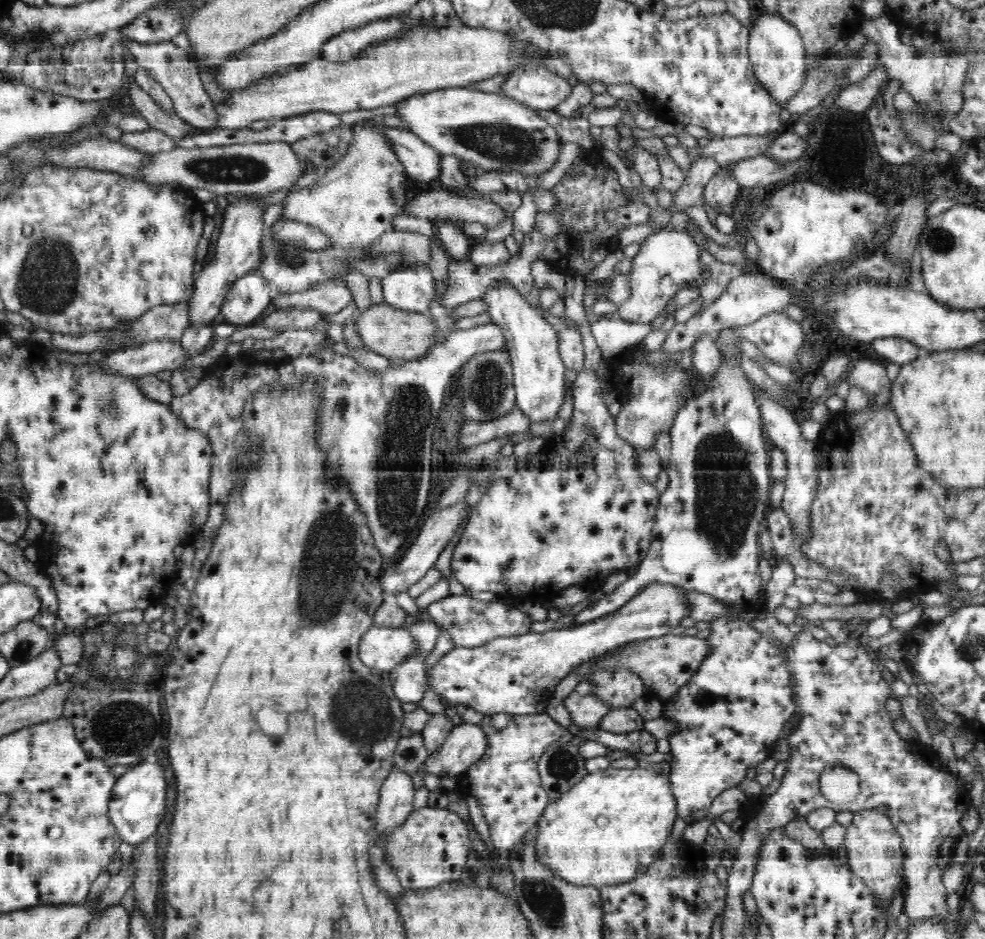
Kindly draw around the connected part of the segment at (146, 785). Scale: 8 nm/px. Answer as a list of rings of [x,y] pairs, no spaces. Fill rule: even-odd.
[[[149,759],[130,767],[118,777],[111,792],[108,817],[124,842],[134,847],[153,838],[166,810],[166,778],[156,760]]]

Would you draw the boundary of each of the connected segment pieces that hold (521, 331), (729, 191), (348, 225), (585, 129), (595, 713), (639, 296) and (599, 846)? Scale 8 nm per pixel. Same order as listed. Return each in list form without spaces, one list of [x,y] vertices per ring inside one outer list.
[[[494,282],[483,299],[488,303],[486,312],[490,313],[491,322],[504,331],[504,349],[510,355],[513,368],[515,406],[533,423],[554,420],[569,393],[566,368],[558,356],[558,329],[543,317],[539,308],[529,305],[524,295],[507,284]]]
[[[723,169],[718,170],[703,192],[704,205],[712,218],[718,208],[726,208],[726,206],[735,203],[740,188],[741,186],[735,182],[731,172],[725,172]]]
[[[377,118],[354,124],[352,126],[354,139],[346,156],[325,171],[321,177],[319,176],[314,184],[291,191],[282,201],[284,210],[282,210],[281,218],[318,227],[329,236],[331,247],[334,248],[366,248],[376,242],[386,231],[392,230],[392,220],[397,212],[406,208],[408,184],[404,186],[407,174],[404,174],[403,164],[398,160],[390,143],[380,133],[382,126],[384,122]]]
[[[536,110],[536,113],[545,119],[552,128],[556,129],[556,133],[564,143],[574,143],[582,146],[584,150],[594,147],[598,144],[590,135],[591,125],[587,118],[577,116],[561,116],[550,110]]]
[[[575,690],[564,697],[563,703],[572,717],[572,725],[576,724],[584,729],[596,727],[603,716],[613,709],[594,694],[581,696]]]
[[[670,227],[656,229],[656,232],[643,240],[639,252],[632,259],[632,270],[628,275],[631,293],[628,300],[619,304],[615,317],[632,323],[651,323],[664,310],[666,302],[678,292],[678,288],[700,280],[696,278],[700,268],[699,254],[693,237],[686,231],[676,231]]]
[[[606,768],[588,773],[558,800],[549,802],[537,824],[537,859],[554,873],[576,886],[605,887],[637,878],[648,870],[665,846],[676,819],[677,800],[674,798],[672,781],[656,771]]]

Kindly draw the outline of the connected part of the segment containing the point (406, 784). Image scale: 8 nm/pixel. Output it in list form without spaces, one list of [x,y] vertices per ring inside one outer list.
[[[392,770],[389,772],[388,776],[383,780],[380,789],[380,798],[378,801],[378,808],[376,815],[376,830],[380,835],[387,835],[393,828],[399,827],[409,815],[411,810],[414,810],[412,805],[412,800],[414,800],[414,786],[412,785],[412,777],[406,772],[400,770]]]

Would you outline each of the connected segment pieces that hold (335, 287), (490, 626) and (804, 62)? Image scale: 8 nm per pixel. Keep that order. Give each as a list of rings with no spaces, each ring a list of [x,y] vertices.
[[[326,280],[310,290],[274,296],[268,311],[302,307],[318,310],[324,315],[332,315],[354,302],[352,292],[344,281]]]
[[[451,595],[444,597],[427,608],[438,628],[450,634],[456,647],[477,647],[504,636],[520,636],[532,630],[533,621],[518,610],[515,605],[506,606],[499,598],[493,602],[481,602],[469,595]]]
[[[762,11],[754,20],[752,32],[749,32],[747,49],[758,83],[785,111],[789,100],[801,90],[802,83],[808,77],[808,55],[805,52],[800,32],[779,15],[775,16],[770,12]]]

